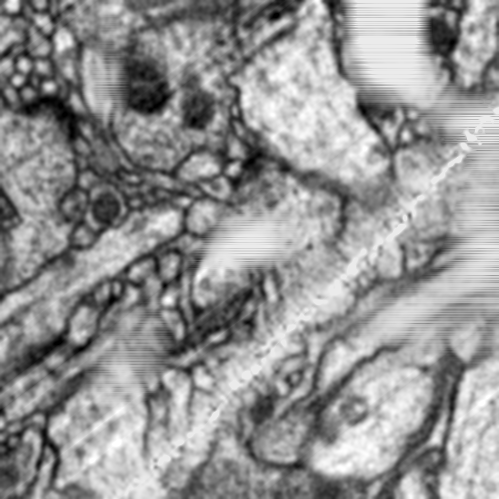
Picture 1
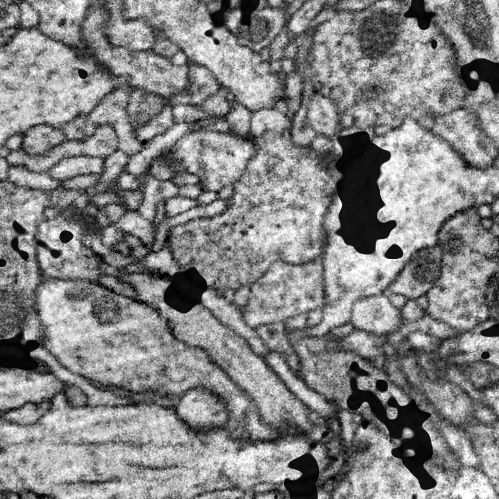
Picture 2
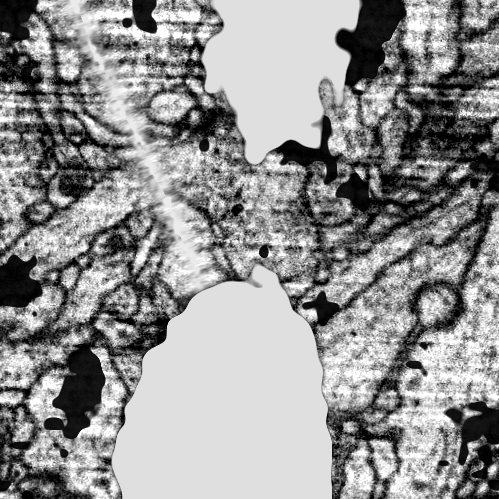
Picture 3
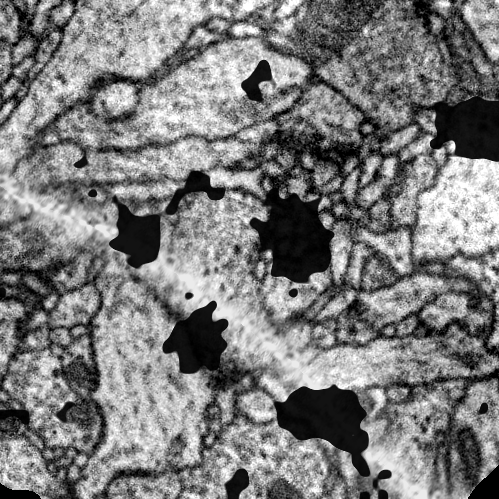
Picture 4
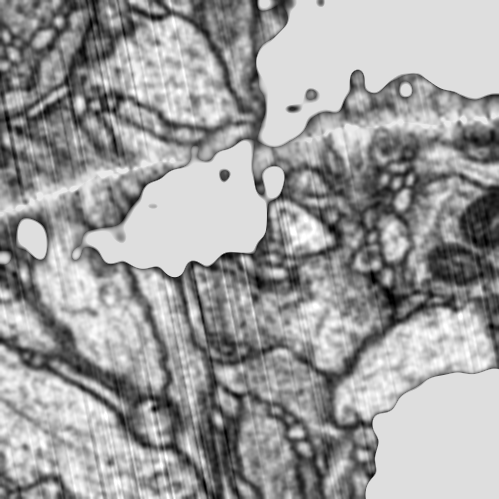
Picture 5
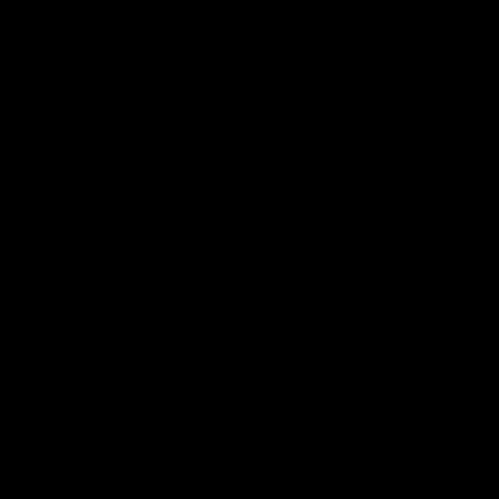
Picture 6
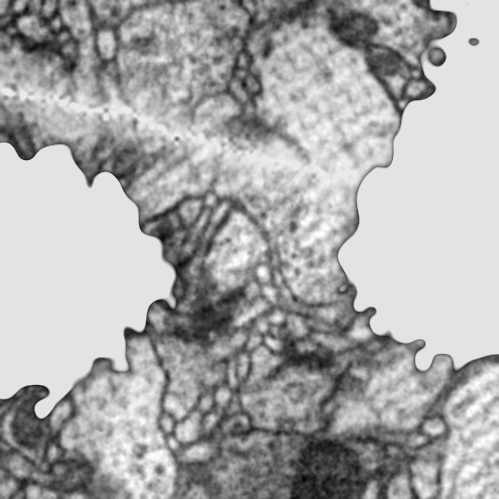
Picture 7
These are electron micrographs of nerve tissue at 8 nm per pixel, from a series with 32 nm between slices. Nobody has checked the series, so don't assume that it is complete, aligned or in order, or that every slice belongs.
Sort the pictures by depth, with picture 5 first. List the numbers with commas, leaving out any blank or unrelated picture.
5, 1, 2, 4, 3, 7

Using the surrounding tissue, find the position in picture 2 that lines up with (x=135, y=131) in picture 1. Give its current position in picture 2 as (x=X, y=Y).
(x=335, y=38)

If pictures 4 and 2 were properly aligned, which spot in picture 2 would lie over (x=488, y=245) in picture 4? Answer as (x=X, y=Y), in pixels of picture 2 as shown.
(x=48, y=44)

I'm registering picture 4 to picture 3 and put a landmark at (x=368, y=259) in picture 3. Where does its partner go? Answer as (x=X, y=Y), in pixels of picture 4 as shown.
(x=147, y=166)

